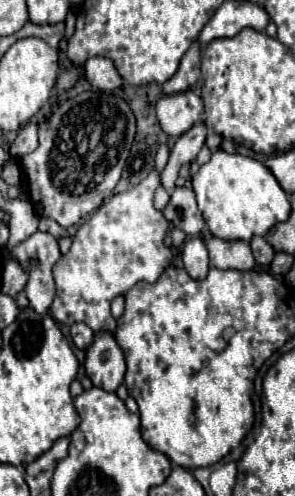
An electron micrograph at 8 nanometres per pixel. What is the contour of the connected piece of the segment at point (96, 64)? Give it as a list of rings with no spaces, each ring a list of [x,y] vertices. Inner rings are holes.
[[[94,56],[94,58],[86,60],[86,80],[94,88],[106,90],[106,92],[124,86],[124,80],[118,74],[114,62],[110,58],[102,58],[102,56]]]

